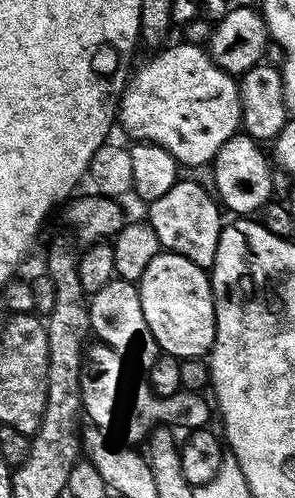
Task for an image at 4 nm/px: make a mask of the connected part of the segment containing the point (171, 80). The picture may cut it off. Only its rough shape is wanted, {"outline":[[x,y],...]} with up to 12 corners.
{"outline":[[203,45],[129,77],[132,140],[206,165],[241,129],[240,88]]}

